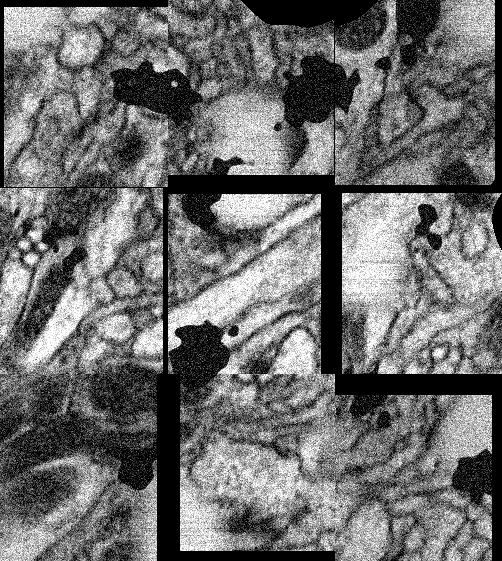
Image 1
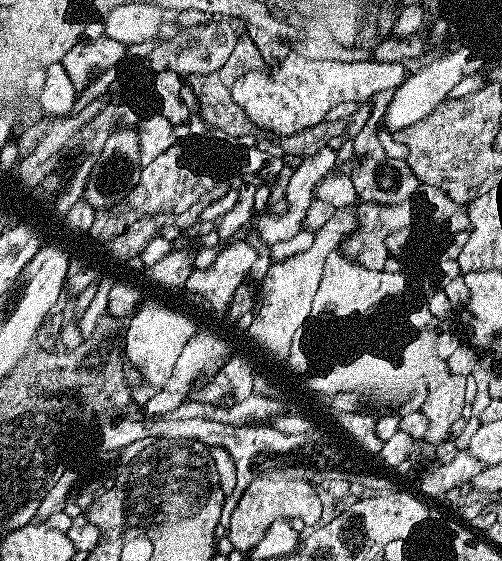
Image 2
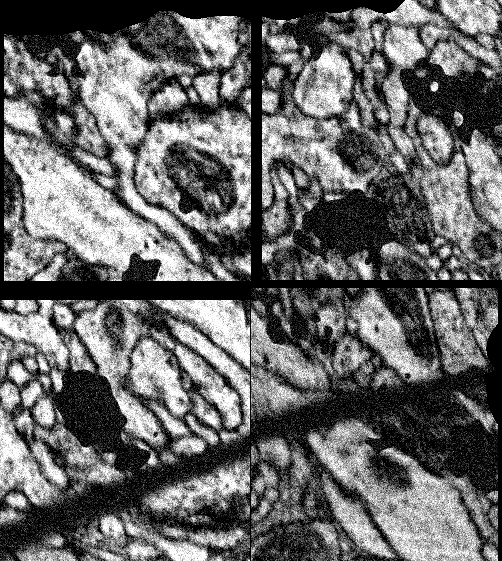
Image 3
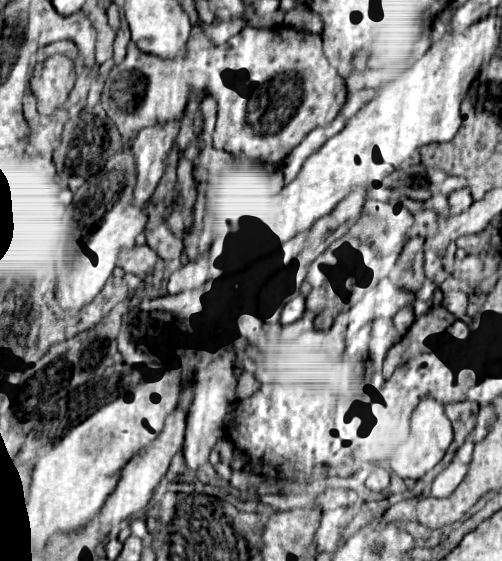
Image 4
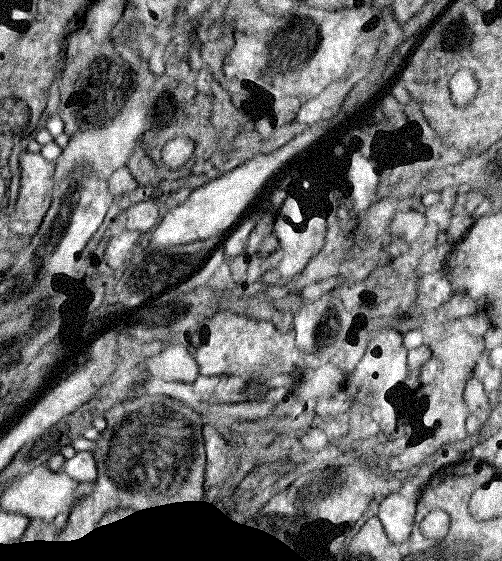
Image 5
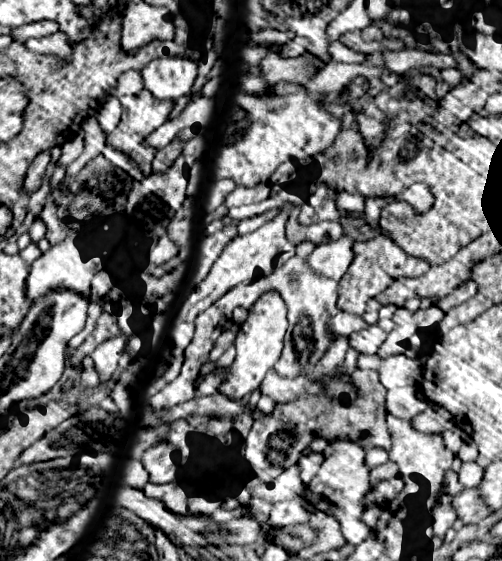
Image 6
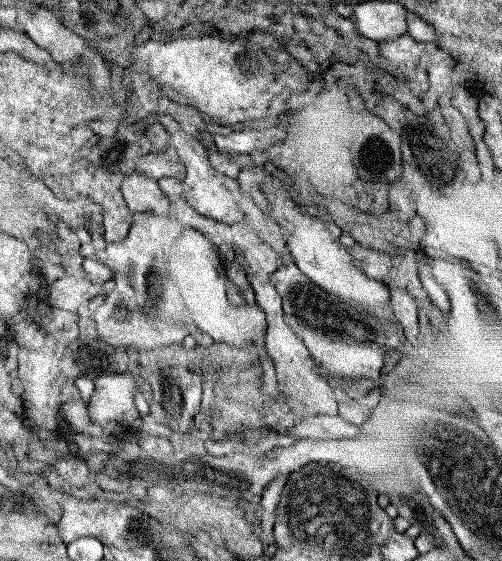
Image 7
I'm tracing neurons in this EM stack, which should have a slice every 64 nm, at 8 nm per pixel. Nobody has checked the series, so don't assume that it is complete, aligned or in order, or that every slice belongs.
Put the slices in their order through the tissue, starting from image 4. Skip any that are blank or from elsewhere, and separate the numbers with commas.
4, 3, 1, 5, 6, 7, 2

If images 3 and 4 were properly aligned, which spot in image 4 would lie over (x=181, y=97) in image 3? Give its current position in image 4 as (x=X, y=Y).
(x=292, y=17)

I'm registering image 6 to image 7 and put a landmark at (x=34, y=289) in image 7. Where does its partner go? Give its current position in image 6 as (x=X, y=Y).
(x=440, y=371)

